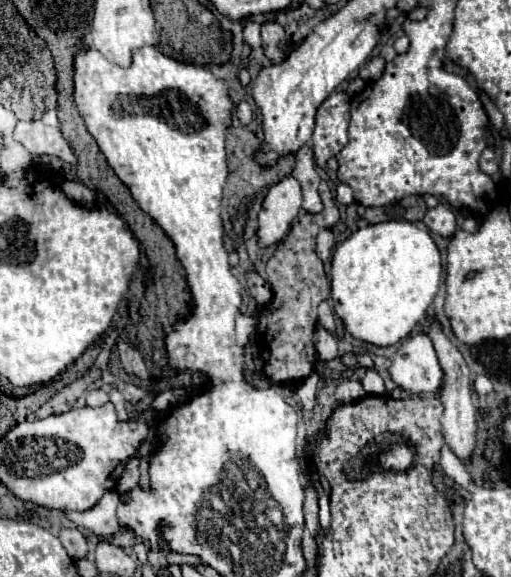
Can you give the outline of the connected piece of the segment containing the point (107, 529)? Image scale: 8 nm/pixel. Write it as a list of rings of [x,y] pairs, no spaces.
[[[109,490],[93,508],[75,512],[75,524],[81,528],[89,528],[101,538],[113,538],[117,532],[121,532],[121,526],[115,516],[119,502],[119,494],[115,490]]]

